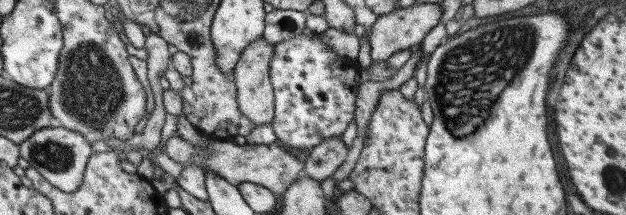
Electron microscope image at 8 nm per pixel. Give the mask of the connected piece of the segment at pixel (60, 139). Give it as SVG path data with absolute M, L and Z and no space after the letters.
M47 127L36 130L20 146L20 157L26 160L28 166L38 170L47 182L63 192L75 192L79 188L84 177L86 164L91 153L94 152L91 149L91 143L82 134L65 127Z

